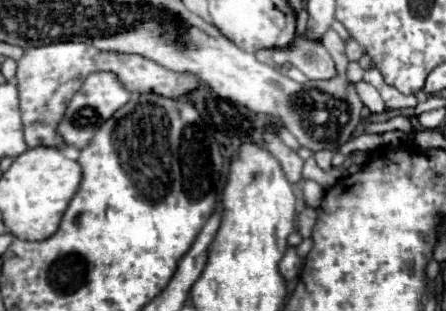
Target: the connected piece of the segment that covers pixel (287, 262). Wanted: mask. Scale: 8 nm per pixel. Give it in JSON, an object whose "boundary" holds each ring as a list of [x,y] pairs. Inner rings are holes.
{"boundary":[[[287,249],[285,257],[281,259],[279,263],[279,273],[283,275],[285,281],[291,281],[291,279],[297,279],[299,277],[299,271],[301,271],[301,259],[297,257],[295,249]]]}

